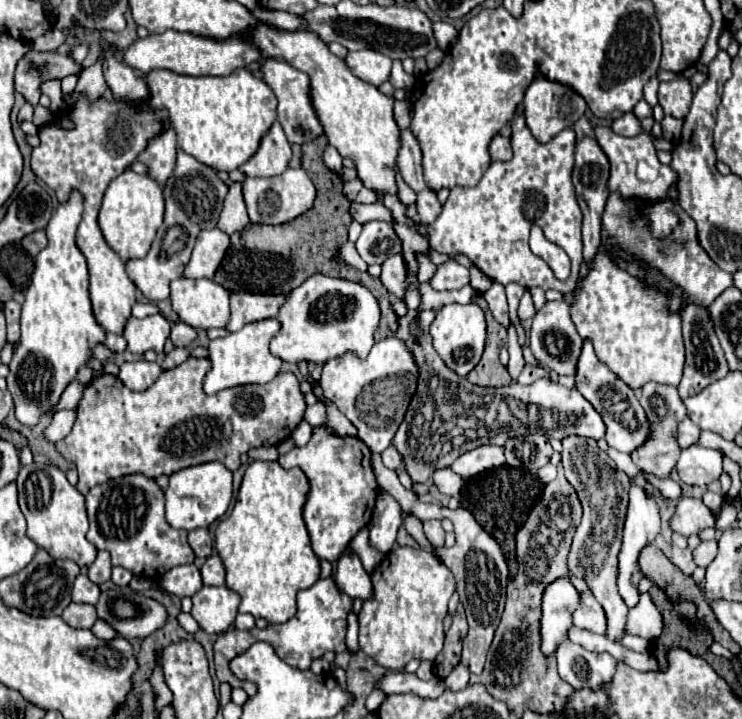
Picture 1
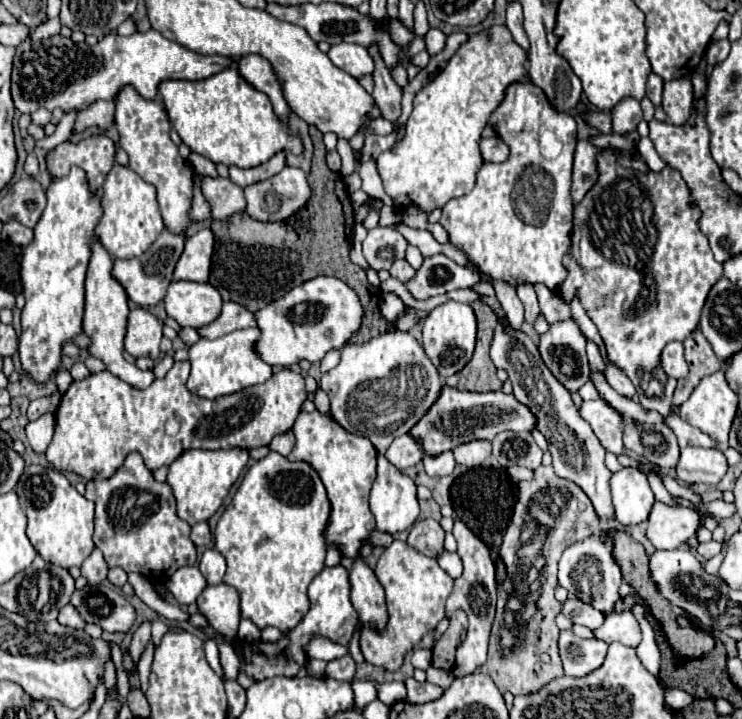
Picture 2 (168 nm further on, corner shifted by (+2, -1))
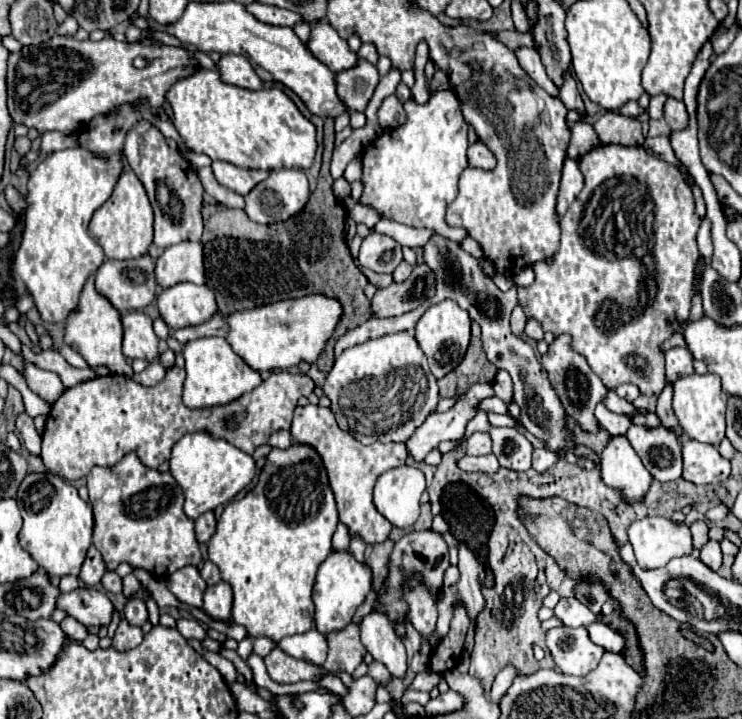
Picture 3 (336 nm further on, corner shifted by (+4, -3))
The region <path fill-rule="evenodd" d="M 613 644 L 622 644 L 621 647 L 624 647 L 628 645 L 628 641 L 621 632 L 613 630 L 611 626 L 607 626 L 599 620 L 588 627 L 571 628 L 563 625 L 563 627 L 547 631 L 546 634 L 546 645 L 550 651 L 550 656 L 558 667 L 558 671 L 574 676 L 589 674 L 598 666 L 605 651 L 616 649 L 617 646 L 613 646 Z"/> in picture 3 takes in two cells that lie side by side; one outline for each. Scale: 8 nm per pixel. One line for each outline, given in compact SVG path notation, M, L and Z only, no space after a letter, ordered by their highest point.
M601 621L593 622L593 624L586 627L589 635L589 639L593 641L593 643L598 644L598 646L603 647L606 651L614 651L617 646L613 646L613 644L622 644L621 647L628 645L627 639L625 636L621 634L621 632L617 632L617 630L613 630L611 626L607 626Z
M586 627L553 628L547 631L546 645L558 671L574 676L589 674L606 651L589 639Z

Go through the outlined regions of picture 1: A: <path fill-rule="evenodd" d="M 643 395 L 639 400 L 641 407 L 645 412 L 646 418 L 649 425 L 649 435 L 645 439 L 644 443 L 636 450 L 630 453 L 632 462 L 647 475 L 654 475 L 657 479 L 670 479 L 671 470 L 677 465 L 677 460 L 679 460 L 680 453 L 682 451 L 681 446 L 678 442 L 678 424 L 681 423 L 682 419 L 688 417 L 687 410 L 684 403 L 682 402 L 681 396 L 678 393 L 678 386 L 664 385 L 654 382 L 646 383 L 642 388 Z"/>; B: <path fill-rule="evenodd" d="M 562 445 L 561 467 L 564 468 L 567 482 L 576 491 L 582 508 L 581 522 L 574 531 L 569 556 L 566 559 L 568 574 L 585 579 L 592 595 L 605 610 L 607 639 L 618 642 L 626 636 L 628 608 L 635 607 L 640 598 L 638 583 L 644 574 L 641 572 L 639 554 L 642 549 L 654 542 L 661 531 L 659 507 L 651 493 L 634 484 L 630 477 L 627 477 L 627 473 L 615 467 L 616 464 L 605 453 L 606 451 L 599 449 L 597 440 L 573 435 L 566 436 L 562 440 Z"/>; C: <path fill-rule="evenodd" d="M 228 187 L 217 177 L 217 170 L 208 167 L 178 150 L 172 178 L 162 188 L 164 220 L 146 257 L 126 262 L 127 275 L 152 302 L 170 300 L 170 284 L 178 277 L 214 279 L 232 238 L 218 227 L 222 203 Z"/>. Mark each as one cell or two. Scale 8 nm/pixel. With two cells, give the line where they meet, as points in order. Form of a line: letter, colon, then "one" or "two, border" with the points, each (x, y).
A: one
B: two, border (632, 481), (629, 484), (615, 578), (617, 592), (627, 608)
C: two, border (217, 226), (204, 229), (196, 236), (188, 263), (184, 268), (184, 275)

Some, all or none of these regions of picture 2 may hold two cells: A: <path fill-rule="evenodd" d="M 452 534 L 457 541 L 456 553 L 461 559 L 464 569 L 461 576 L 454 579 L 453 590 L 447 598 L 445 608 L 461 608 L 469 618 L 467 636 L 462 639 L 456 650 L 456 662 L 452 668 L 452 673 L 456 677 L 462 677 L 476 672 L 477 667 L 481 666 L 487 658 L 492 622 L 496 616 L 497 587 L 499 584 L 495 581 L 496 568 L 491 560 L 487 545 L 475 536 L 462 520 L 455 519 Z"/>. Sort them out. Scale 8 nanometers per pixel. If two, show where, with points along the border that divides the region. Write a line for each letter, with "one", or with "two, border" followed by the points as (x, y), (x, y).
A: one

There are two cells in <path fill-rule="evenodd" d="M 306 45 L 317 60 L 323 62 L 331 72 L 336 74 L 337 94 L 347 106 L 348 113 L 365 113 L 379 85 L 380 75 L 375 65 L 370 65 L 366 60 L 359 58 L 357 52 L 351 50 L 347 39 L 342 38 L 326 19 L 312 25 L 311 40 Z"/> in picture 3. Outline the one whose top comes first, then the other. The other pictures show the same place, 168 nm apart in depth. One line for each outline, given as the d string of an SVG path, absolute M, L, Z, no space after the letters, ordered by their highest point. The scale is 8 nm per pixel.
M322 19L312 25L311 40L306 43L307 48L317 60L323 62L331 72L340 74L343 70L350 70L357 66L359 56L357 52L353 52L346 38L342 38L340 34L329 24L326 19Z
M361 58L354 68L336 74L337 94L347 106L348 113L365 113L379 80L375 65Z

